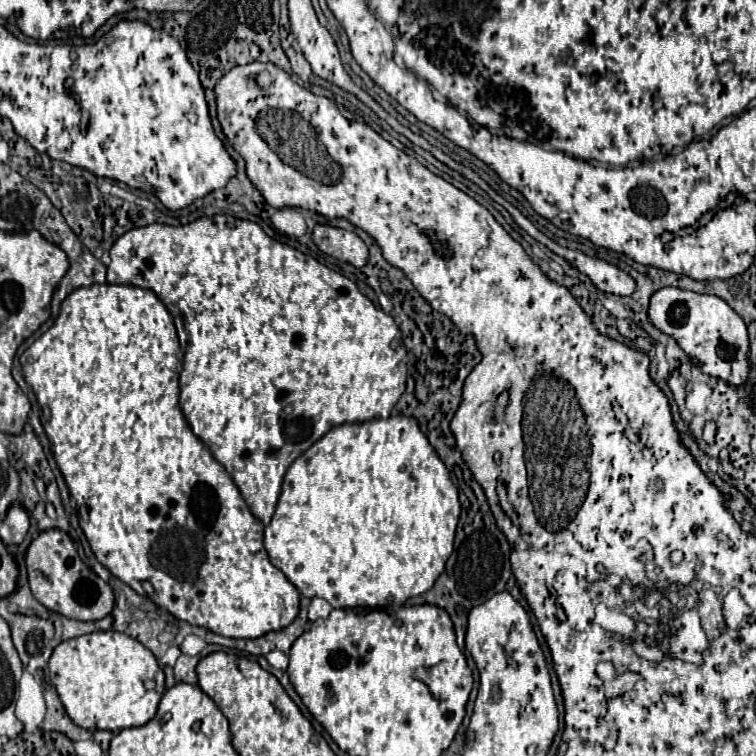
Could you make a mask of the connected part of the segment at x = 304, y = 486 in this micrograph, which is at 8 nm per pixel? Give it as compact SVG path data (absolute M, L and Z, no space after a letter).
M393 415L389 419L373 419L367 423L345 423L333 427L327 435L319 439L311 449L307 449L285 473L281 497L275 509L271 523L265 527L265 549L269 553L271 563L285 573L285 577L299 589L299 593L307 599L323 597L335 609L355 609L355 607L369 607L369 609L383 609L387 605L401 607L407 599L419 597L421 593L429 591L439 575L445 571L445 563L453 551L453 537L457 529L461 513L459 491L453 485L447 467L437 457L433 447L429 445L427 437L421 433L417 421L405 415Z

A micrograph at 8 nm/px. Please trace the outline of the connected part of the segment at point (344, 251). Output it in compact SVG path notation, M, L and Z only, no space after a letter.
M317 225L313 229L313 241L325 255L331 255L339 261L347 261L355 267L363 267L369 259L367 245L353 231L329 225Z

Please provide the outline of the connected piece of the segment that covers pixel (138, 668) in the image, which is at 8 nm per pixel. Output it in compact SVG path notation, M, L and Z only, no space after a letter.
M95 631L59 643L49 659L49 677L71 721L87 731L107 729L111 733L117 733L127 727L141 727L149 723L157 713L157 705L163 695L161 691L165 691L165 675L155 655L147 647L143 647L137 639L117 631Z

